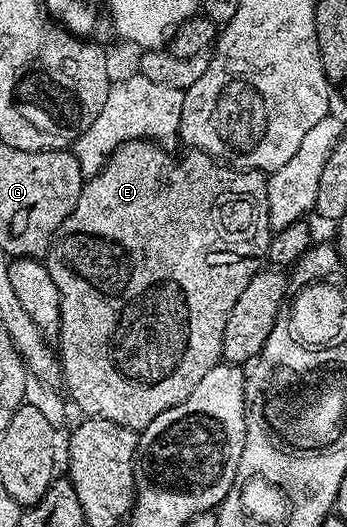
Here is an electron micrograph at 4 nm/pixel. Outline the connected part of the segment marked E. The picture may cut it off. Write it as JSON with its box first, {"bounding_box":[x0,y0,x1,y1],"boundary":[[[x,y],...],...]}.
{"bounding_box":[44,139,270,432],"boundary":[[[146,139],[126,142],[114,150],[114,155],[104,164],[99,174],[89,175],[82,183],[80,200],[76,200],[76,208],[72,208],[72,216],[60,224],[50,241],[50,249],[44,255],[48,272],[52,276],[52,284],[60,292],[60,332],[56,346],[60,353],[62,367],[61,381],[66,382],[65,393],[70,393],[69,401],[79,406],[83,415],[100,420],[112,420],[112,424],[120,424],[135,432],[145,430],[160,412],[168,412],[168,408],[176,408],[176,404],[184,404],[188,396],[196,389],[196,384],[212,372],[214,366],[223,361],[222,341],[224,327],[228,324],[228,316],[236,304],[240,292],[248,285],[248,280],[256,276],[260,263],[250,254],[265,256],[270,243],[270,220],[268,218],[268,184],[267,175],[261,170],[240,170],[219,159],[205,154],[203,150],[191,149],[183,158],[173,158],[169,149]]]}

